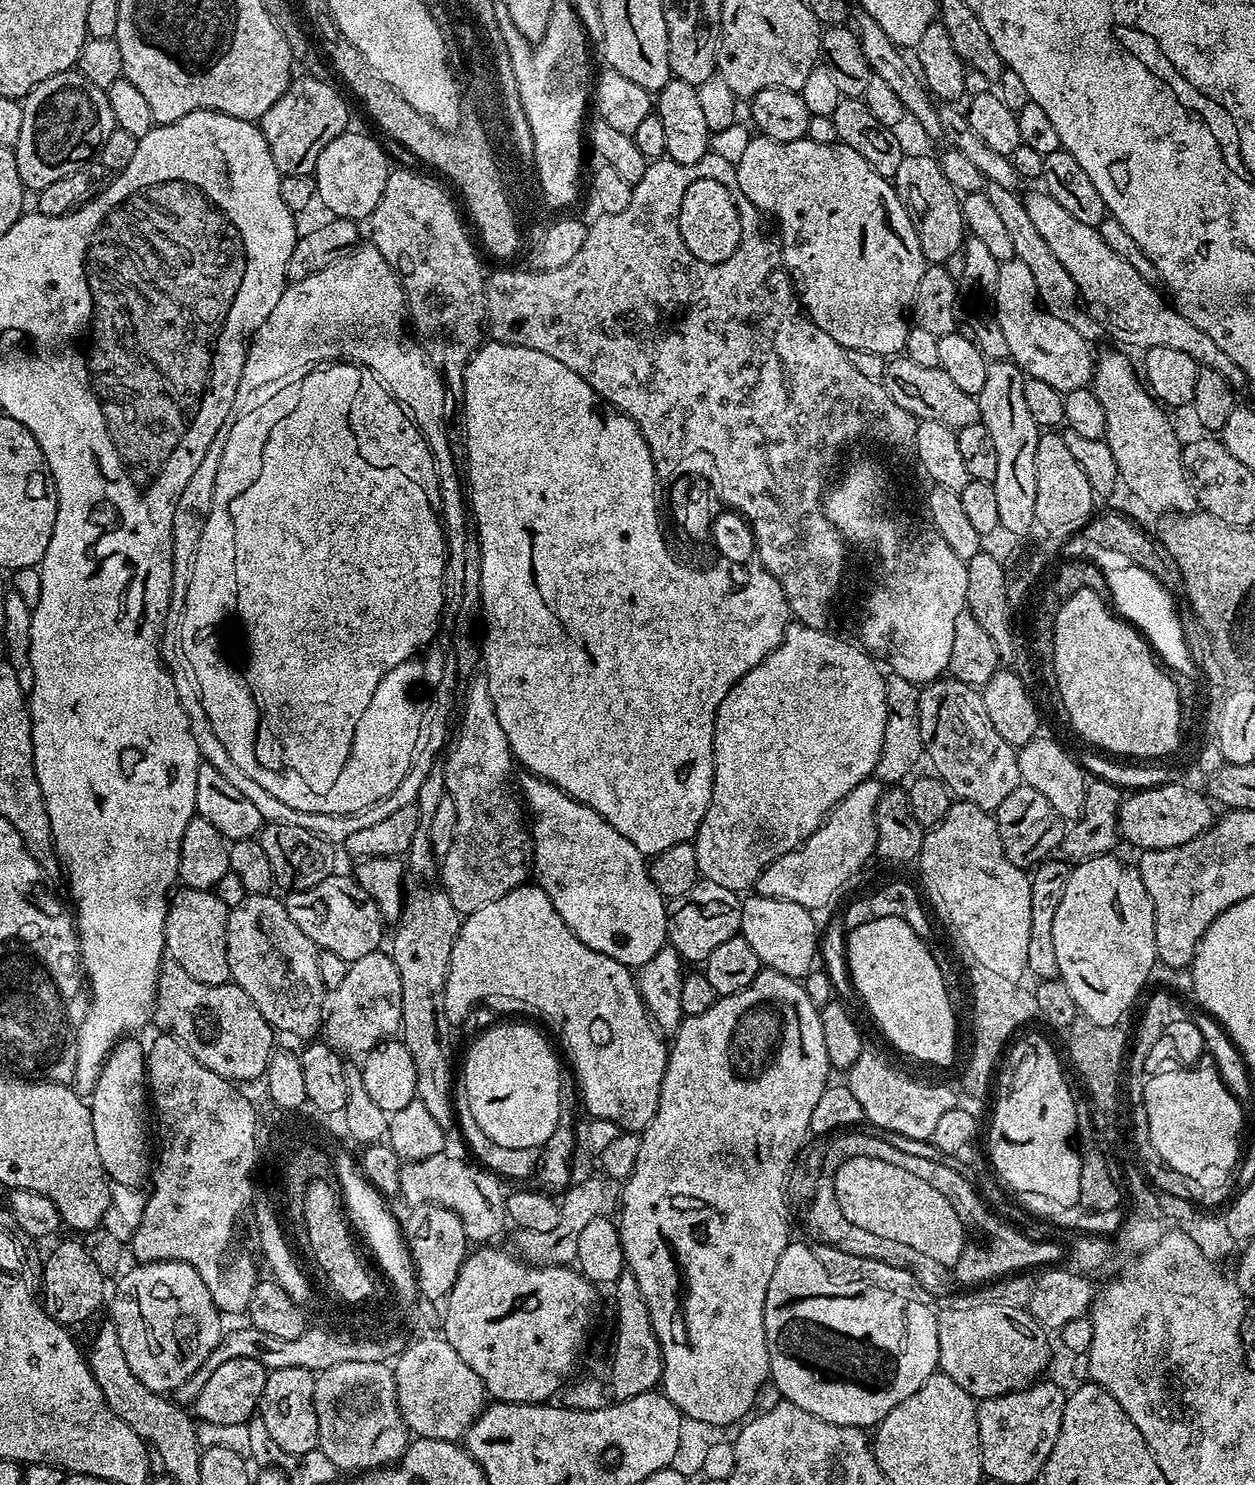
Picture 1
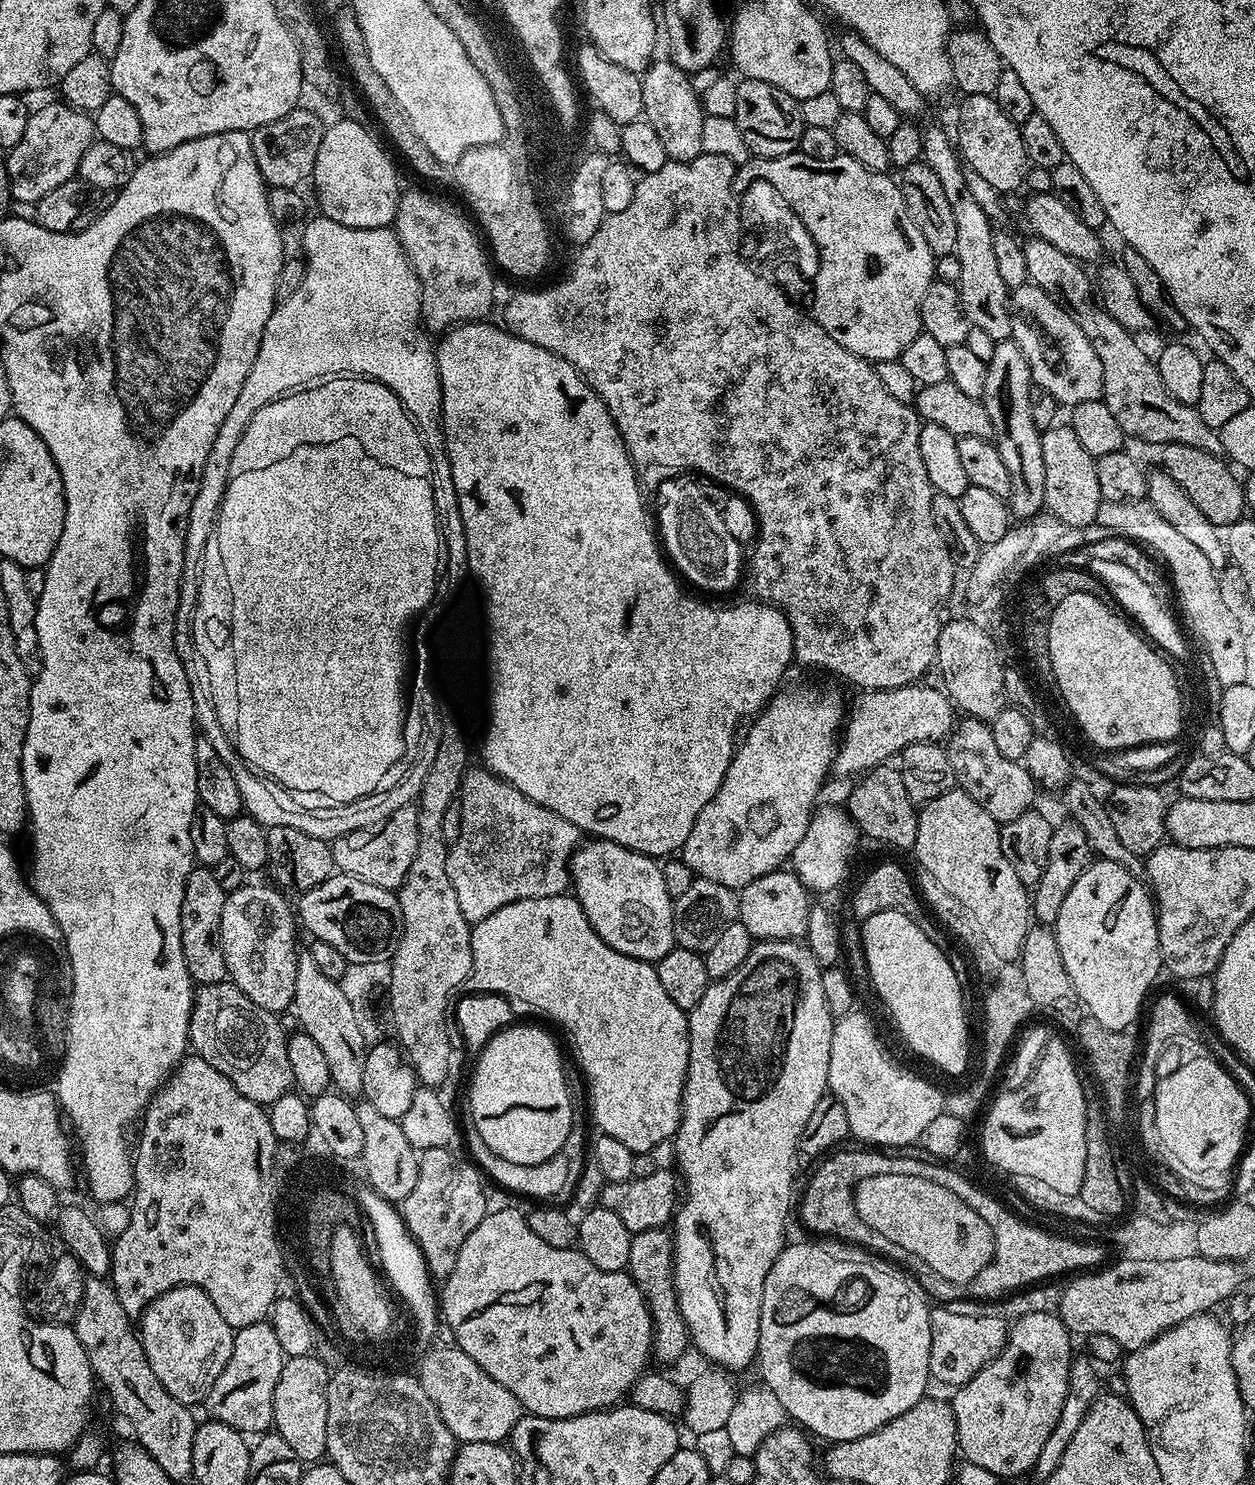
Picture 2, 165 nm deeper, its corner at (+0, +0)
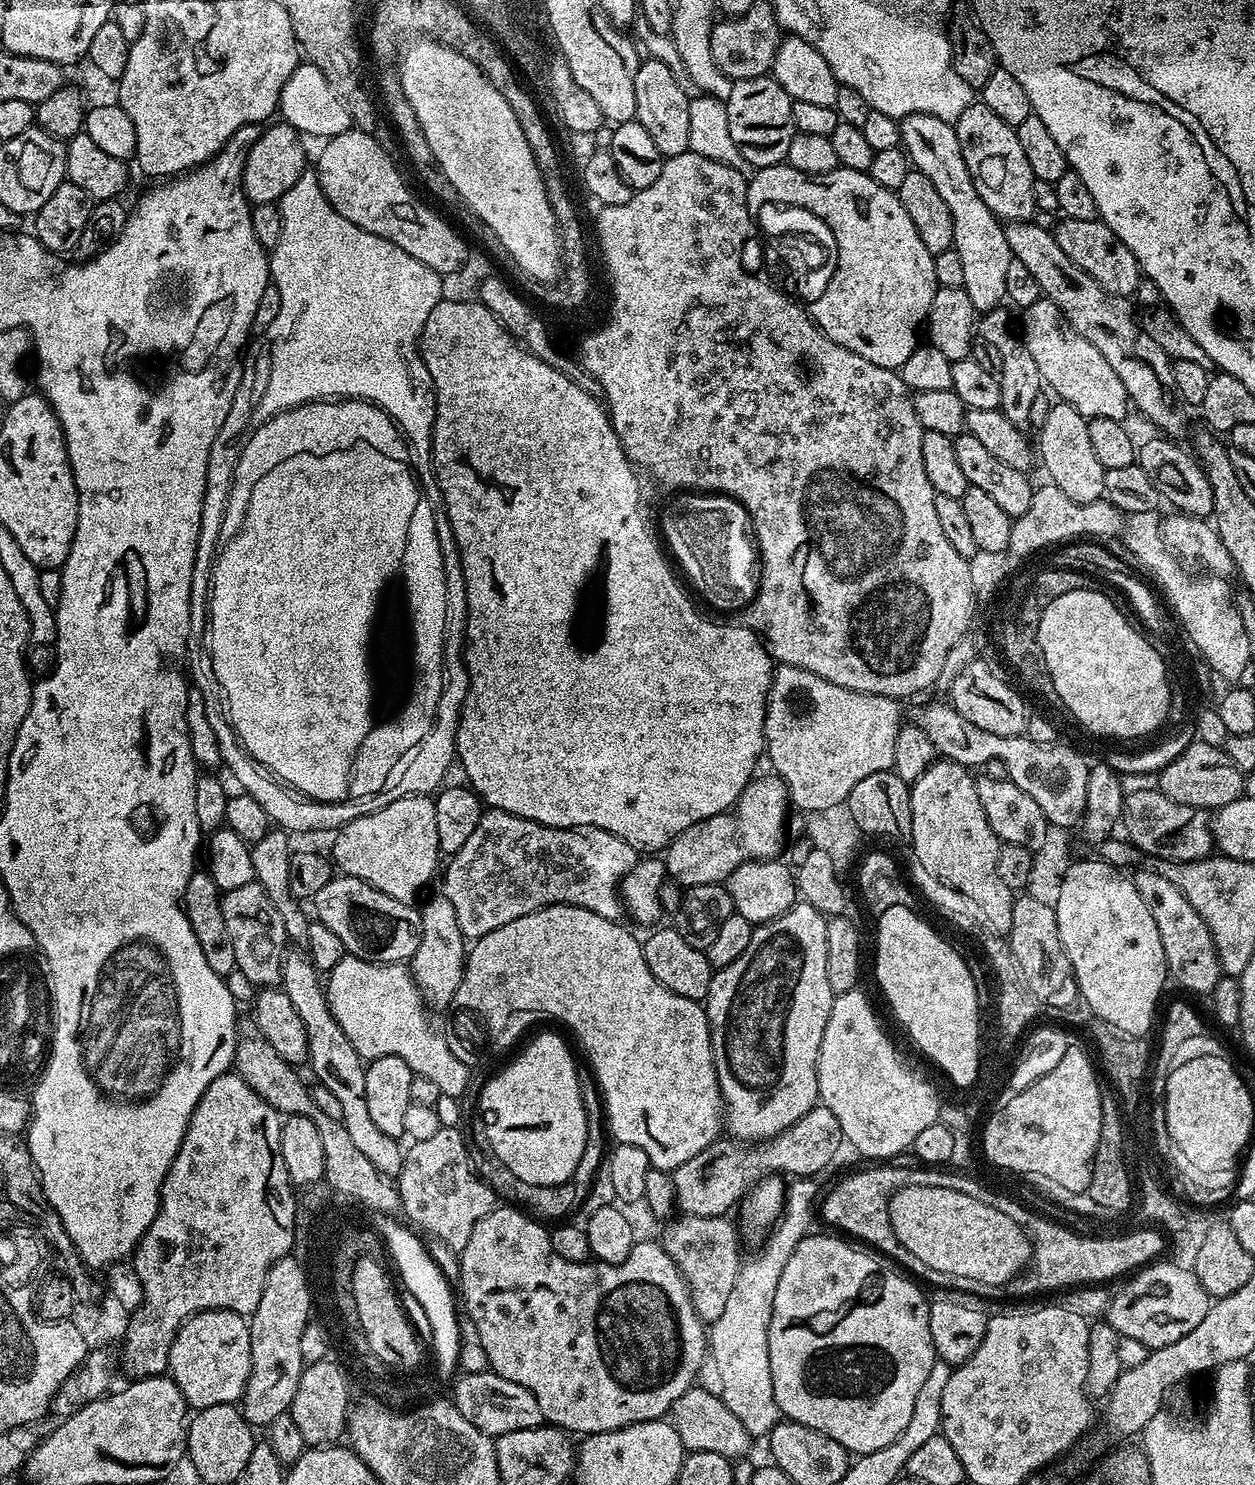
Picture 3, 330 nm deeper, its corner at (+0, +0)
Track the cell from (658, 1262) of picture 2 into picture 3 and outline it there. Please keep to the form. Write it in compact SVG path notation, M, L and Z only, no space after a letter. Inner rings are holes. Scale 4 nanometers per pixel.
M680 1214L671 1222L664 1224L666 1226L662 1243L666 1254L670 1254L670 1258L676 1263L680 1273L684 1275L684 1280L688 1283L688 1291L692 1293L694 1310L705 1322L718 1319L722 1310L726 1310L726 1298L730 1298L730 1290L734 1290L734 1282L740 1273L742 1255L740 1256L739 1240L741 1233L737 1225L735 1223L732 1225L730 1221L728 1216Z

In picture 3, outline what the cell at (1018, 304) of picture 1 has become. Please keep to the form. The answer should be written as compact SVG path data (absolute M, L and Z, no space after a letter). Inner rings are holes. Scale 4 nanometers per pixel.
M1042 298L1023 309L1022 316L1024 345L1026 350L1030 350L1030 358L1034 358L1041 381L1050 389L1051 395L1074 406L1074 410L1078 410L1078 414L1088 420L1114 418L1123 421L1128 408L1130 412L1126 386L1122 386L1118 374L1114 374L1110 362L1102 358L1102 353L1090 346L1090 342L1086 342L1086 338L1082 338L1082 334L1078 334L1078 330L1070 326L1070 322L1062 314L1062 310L1058 310L1055 302Z

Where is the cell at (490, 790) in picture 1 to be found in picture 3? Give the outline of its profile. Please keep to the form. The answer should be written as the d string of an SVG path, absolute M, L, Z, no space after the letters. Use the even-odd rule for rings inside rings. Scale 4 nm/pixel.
M488 808L478 822L478 830L474 830L474 834L470 834L470 838L466 841L466 846L462 846L462 850L451 853L449 860L452 861L449 862L448 869L446 869L447 864L443 869L443 872L445 872L442 894L446 898L450 898L450 903L454 906L454 915L458 918L458 926L462 930L462 934L472 942L481 940L486 934L490 934L490 930L498 930L498 926L506 926L506 922L514 922L514 918L522 918L534 910L545 908L551 904L578 906L586 910L594 910L594 914L602 914L602 918L619 921L625 915L624 901L620 899L620 883L624 881L626 874L630 874L630 870L636 865L637 859L637 849L631 848L622 838L618 838L601 828L551 828L545 824L539 824L533 820L527 820L497 808Z

